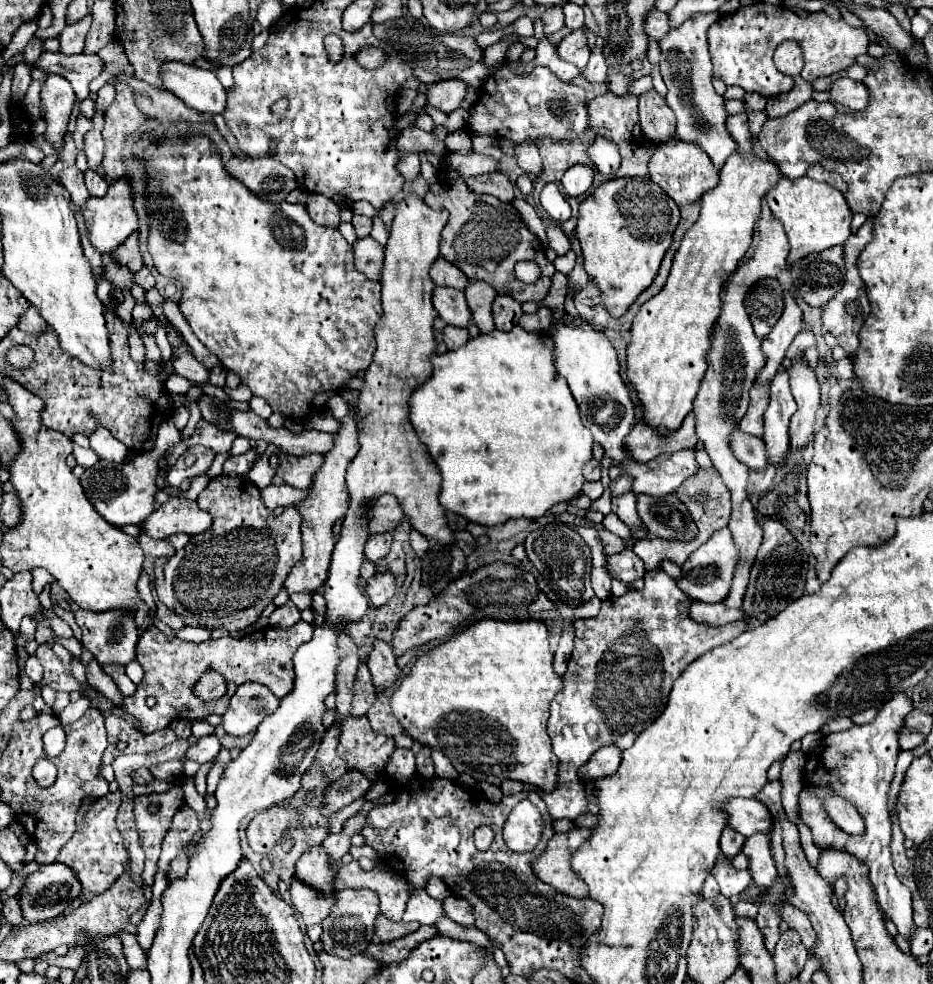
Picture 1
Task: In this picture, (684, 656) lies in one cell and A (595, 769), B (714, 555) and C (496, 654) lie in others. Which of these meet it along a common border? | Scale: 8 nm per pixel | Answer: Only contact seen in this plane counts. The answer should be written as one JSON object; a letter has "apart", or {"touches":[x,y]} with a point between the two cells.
{"A":{"touches":[591,756]},"B":{"touches":[682,591]},"C":{"touches":[550,739]}}

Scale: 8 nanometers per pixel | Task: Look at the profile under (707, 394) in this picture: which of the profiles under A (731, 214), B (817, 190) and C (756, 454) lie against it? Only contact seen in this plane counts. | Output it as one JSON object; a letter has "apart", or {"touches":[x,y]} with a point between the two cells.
{"A":{"touches":[719,304]},"B":{"touches":[782,228]},"C":{"touches":[733,450]}}

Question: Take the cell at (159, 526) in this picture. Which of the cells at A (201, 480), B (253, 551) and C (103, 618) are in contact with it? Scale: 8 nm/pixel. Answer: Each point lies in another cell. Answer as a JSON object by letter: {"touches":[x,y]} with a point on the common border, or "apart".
{"A":{"touches":[186,497]},"B":{"touches":[209,513]},"C":"apart"}

